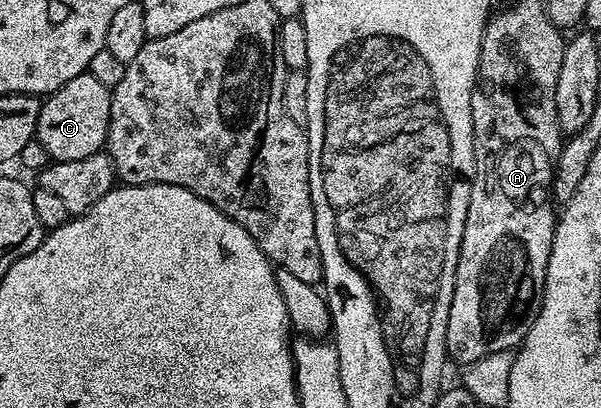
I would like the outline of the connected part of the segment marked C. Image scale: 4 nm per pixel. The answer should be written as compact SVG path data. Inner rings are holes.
M87 73L74 77L41 102L35 139L46 149L49 160L82 161L107 144L111 104L112 92L102 81Z

